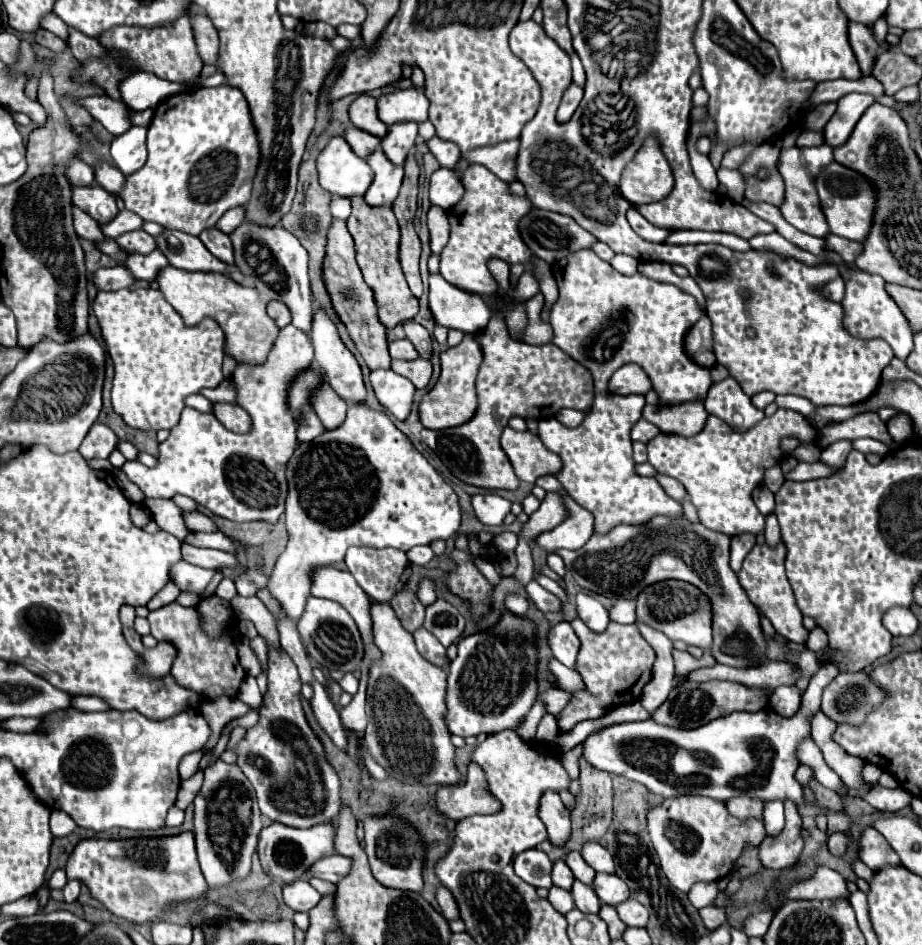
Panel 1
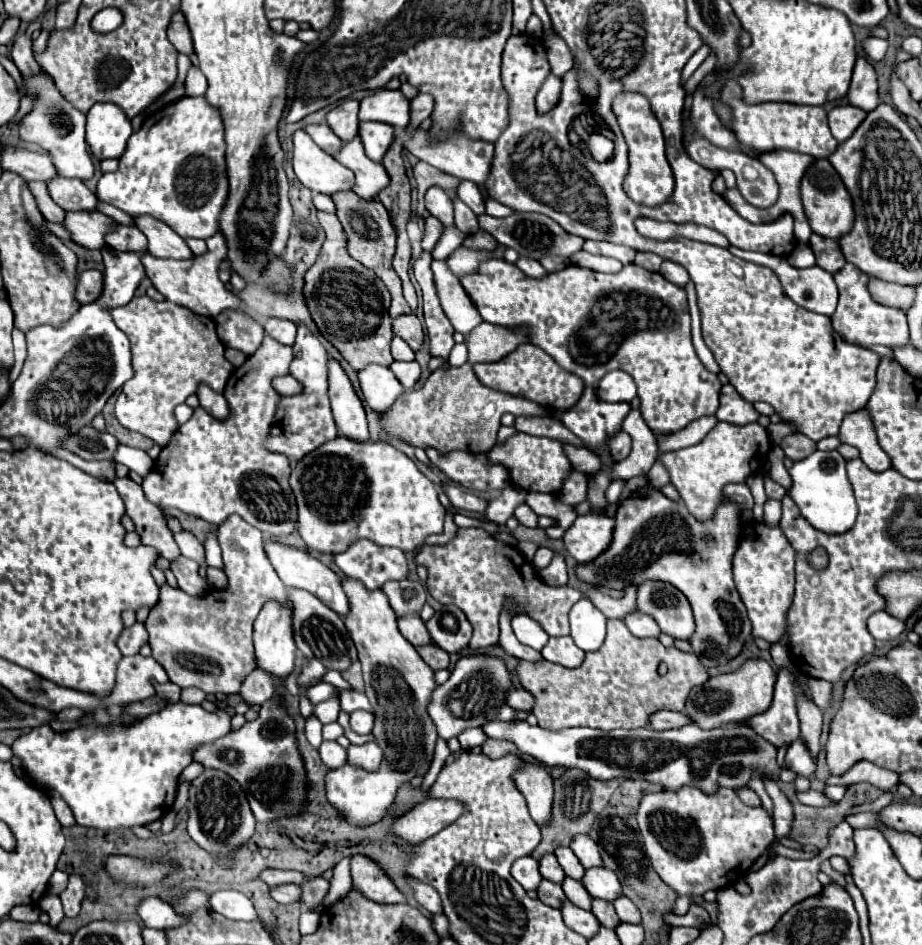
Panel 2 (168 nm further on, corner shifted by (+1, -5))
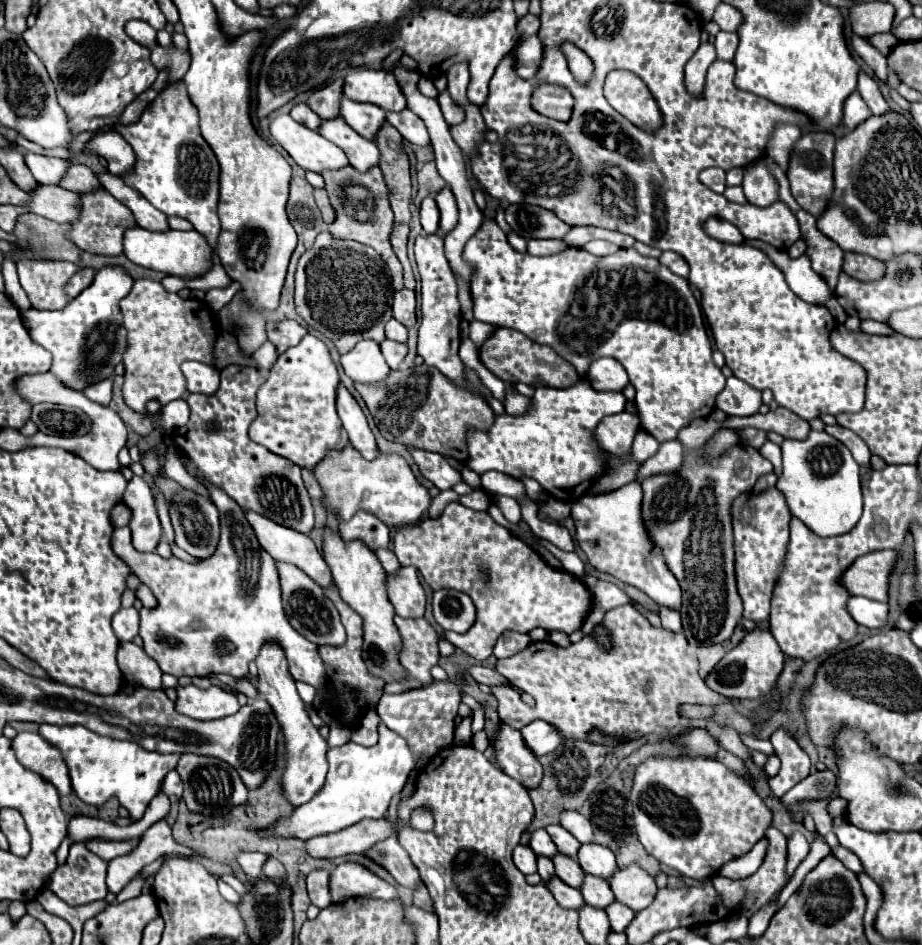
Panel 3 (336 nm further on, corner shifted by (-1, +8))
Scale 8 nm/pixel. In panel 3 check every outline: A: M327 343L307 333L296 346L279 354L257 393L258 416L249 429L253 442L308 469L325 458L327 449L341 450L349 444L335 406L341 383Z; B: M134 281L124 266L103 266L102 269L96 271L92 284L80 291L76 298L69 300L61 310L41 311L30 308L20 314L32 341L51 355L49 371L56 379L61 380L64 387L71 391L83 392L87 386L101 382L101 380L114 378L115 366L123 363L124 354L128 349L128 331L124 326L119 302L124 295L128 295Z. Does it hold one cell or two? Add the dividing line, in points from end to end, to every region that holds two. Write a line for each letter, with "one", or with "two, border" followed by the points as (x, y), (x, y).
A: one
B: one

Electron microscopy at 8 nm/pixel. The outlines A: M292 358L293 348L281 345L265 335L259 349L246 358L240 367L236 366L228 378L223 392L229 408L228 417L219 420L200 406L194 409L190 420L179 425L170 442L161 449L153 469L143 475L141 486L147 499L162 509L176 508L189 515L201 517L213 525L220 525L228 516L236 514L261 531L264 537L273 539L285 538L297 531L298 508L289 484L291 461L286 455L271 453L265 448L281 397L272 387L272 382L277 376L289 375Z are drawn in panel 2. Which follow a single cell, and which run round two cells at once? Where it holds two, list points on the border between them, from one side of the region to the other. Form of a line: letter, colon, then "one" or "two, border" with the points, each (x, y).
A: one

